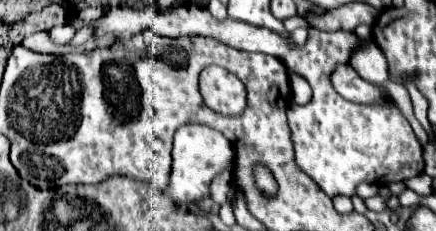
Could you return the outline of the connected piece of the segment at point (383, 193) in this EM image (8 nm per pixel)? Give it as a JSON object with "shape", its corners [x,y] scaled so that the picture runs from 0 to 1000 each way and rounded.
{"shape":[[[869,810],[869,844],[842,861],[842,870],[837,870],[837,896],[851,905],[851,913],[865,913],[865,922],[869,922],[869,913],[883,913],[883,905],[888,905],[888,887],[883,887],[888,853],[892,853],[892,818],[888,818],[888,810]]]}

